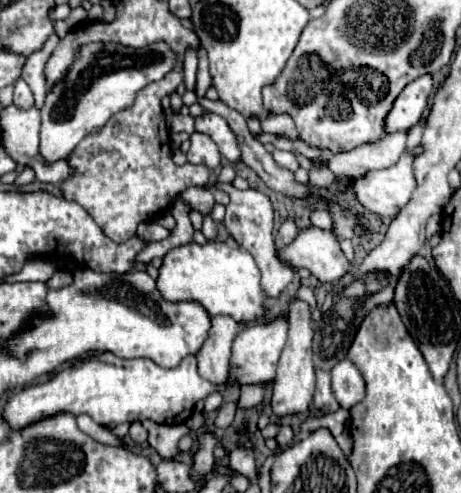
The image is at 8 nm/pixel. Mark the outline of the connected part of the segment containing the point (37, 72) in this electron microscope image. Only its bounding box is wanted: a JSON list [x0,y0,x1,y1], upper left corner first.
[22,35,58,107]

